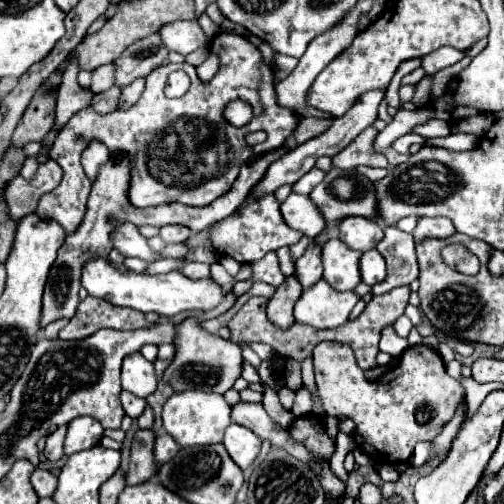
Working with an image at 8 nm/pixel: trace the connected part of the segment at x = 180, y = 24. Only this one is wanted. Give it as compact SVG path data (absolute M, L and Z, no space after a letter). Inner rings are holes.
M174 21L160 27L160 39L168 51L176 51L188 55L198 47L208 45L208 37L200 29L196 21Z

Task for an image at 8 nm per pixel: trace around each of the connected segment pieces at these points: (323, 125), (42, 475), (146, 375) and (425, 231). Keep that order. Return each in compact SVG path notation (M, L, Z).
M304 117L300 121L300 125L294 131L294 137L298 143L304 143L316 135L320 135L322 131L326 131L332 125L334 119L318 119L318 117Z
M36 469L32 473L32 487L34 487L34 491L36 491L36 495L40 499L52 497L56 487L58 487L58 479L50 471L46 471L46 469Z
M130 353L122 363L122 387L138 397L146 397L156 389L154 365L142 353Z
M422 217L418 219L418 225L414 229L414 239L416 241L424 241L428 237L436 237L436 239L446 239L454 233L454 225L450 219L446 217Z

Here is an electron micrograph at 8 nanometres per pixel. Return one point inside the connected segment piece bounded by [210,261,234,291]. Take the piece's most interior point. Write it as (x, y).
(219, 273)

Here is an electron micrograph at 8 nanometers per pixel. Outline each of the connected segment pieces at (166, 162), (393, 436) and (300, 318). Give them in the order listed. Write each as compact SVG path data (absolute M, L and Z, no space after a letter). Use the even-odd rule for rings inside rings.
M220 31L210 43L210 53L220 57L220 71L208 83L198 79L192 65L168 63L146 77L146 89L136 105L128 109L116 109L108 115L100 115L92 107L78 111L68 121L68 125L62 127L50 149L50 159L62 167L64 177L56 189L40 199L36 213L44 219L60 223L66 235L72 235L76 227L80 227L90 193L90 181L86 183L84 179L80 157L92 139L104 143L110 155L128 155L128 149L132 149L128 199L134 207L152 207L172 201L194 207L210 205L232 187L242 163L246 163L250 155L260 155L266 153L266 149L280 147L296 127L296 117L290 109L284 109L276 103L274 71L262 61L258 47L242 35ZM178 69L190 75L192 85L180 99L166 99L164 87L168 75ZM230 99L242 99L252 105L254 117L248 125L234 127L224 119L222 111ZM248 131L264 131L268 137L264 143L248 147L244 141Z
M326 341L318 343L312 354L314 373L316 373L316 385L318 395L322 399L324 413L330 417L350 417L356 423L356 443L372 455L372 463L376 465L400 465L406 463L414 451L414 445L418 441L432 441L440 435L440 429L454 417L458 401L464 395L464 387L460 381L450 377L444 369L444 363L436 351L424 345L408 347L398 365L392 367L386 375L382 375L376 381L368 381L364 377L364 371L354 361L354 353L348 345L338 341Z
M320 279L310 289L304 289L296 307L296 323L310 325L314 329L336 329L344 325L350 317L350 311L358 303L354 291L336 291L324 279Z

